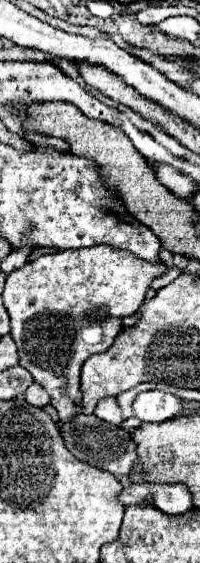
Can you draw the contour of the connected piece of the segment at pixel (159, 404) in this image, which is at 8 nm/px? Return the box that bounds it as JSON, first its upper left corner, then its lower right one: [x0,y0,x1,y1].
[132,389,184,423]

